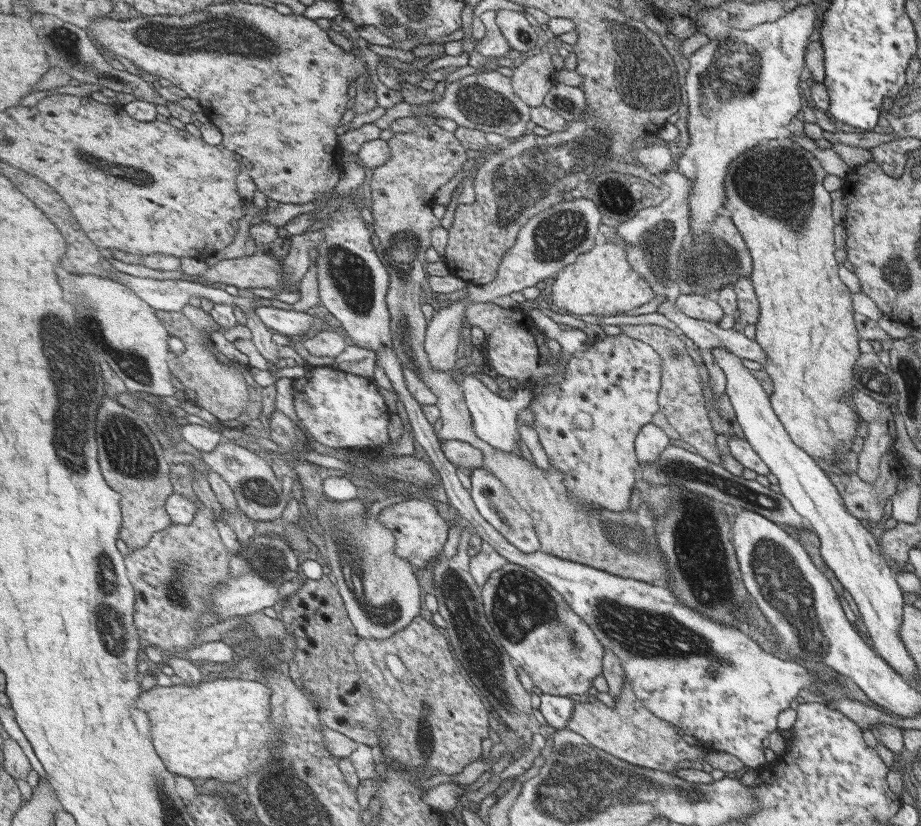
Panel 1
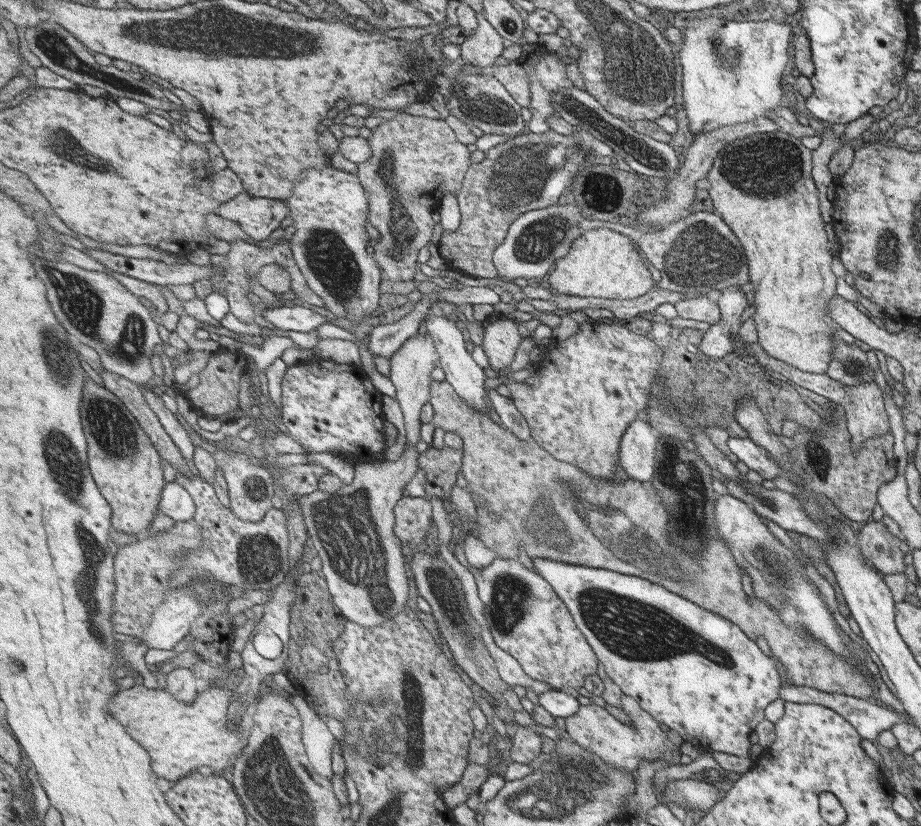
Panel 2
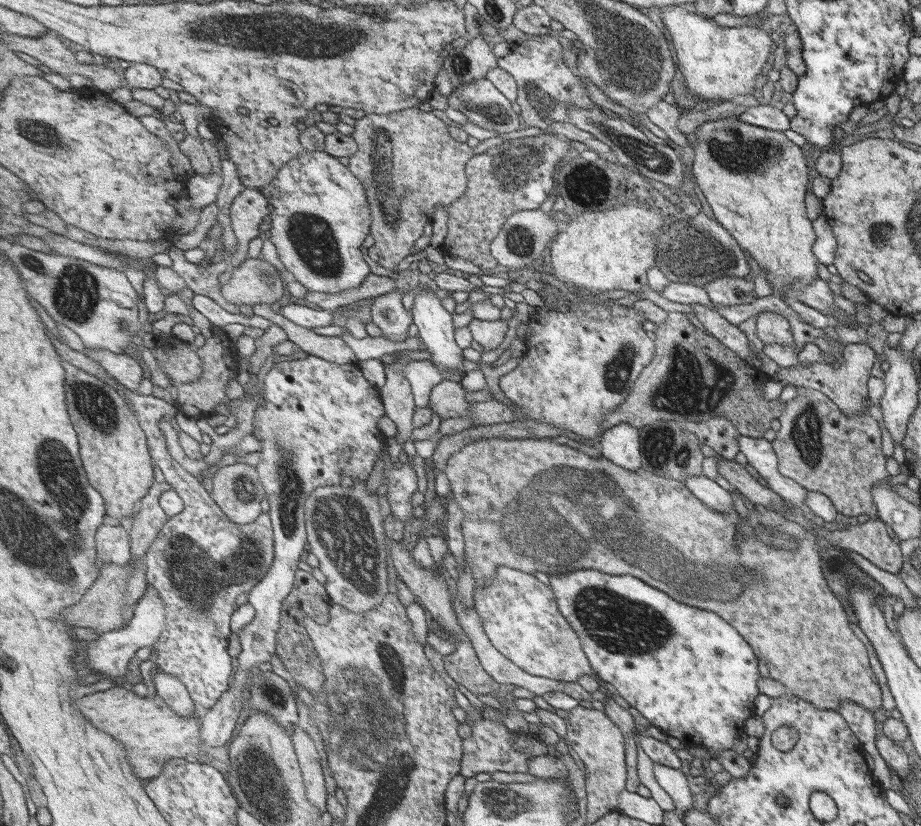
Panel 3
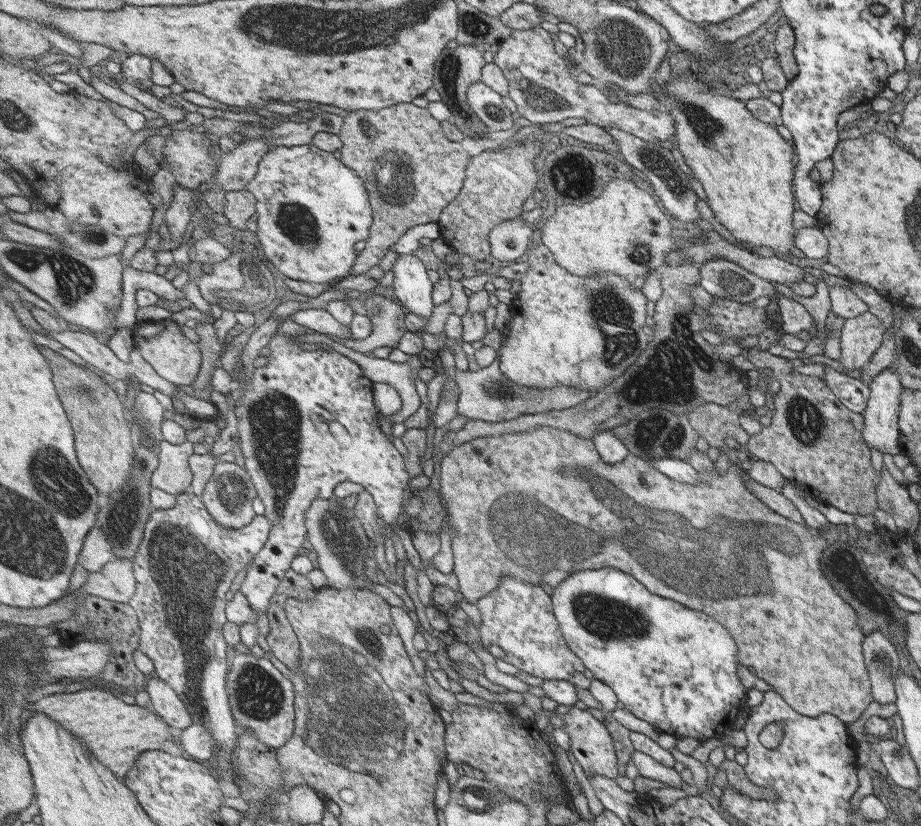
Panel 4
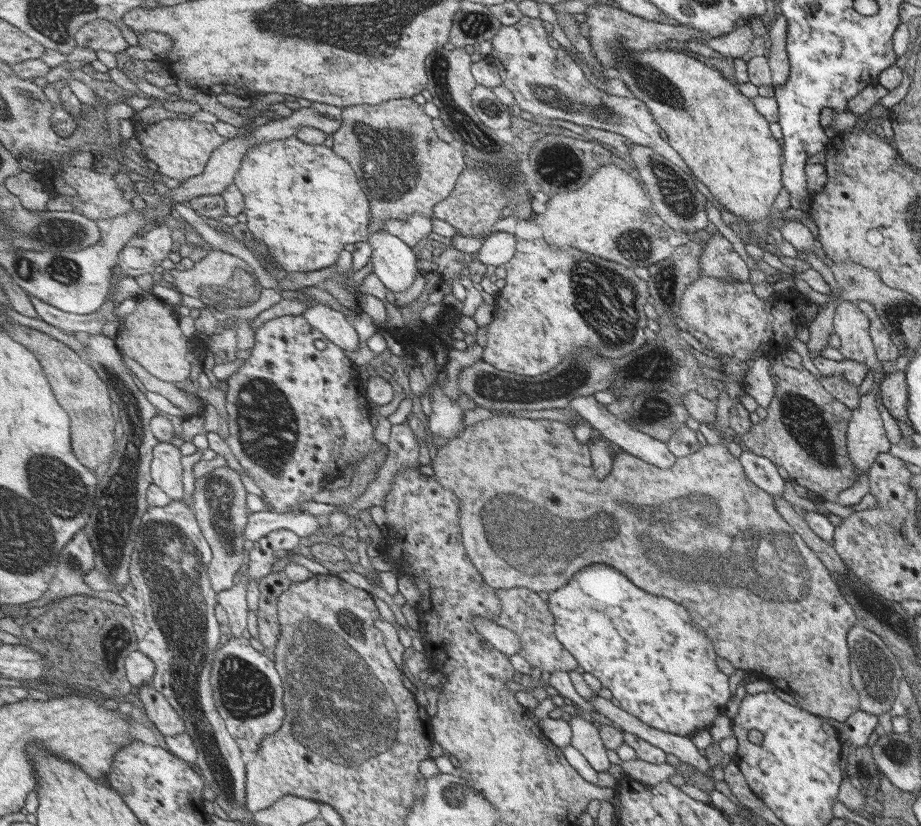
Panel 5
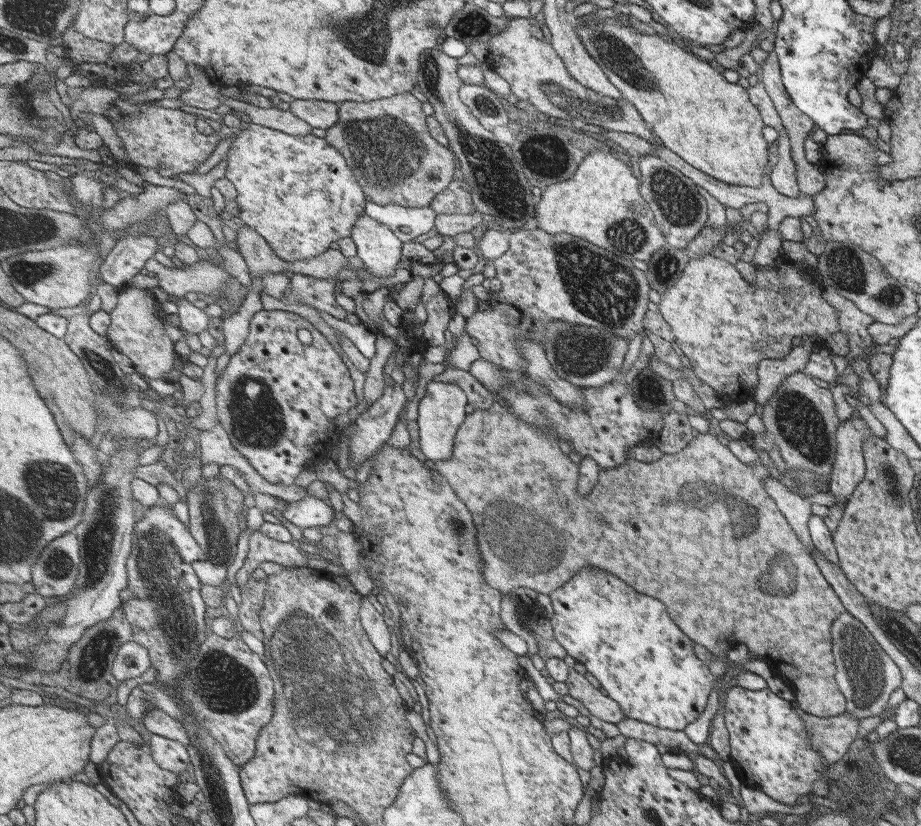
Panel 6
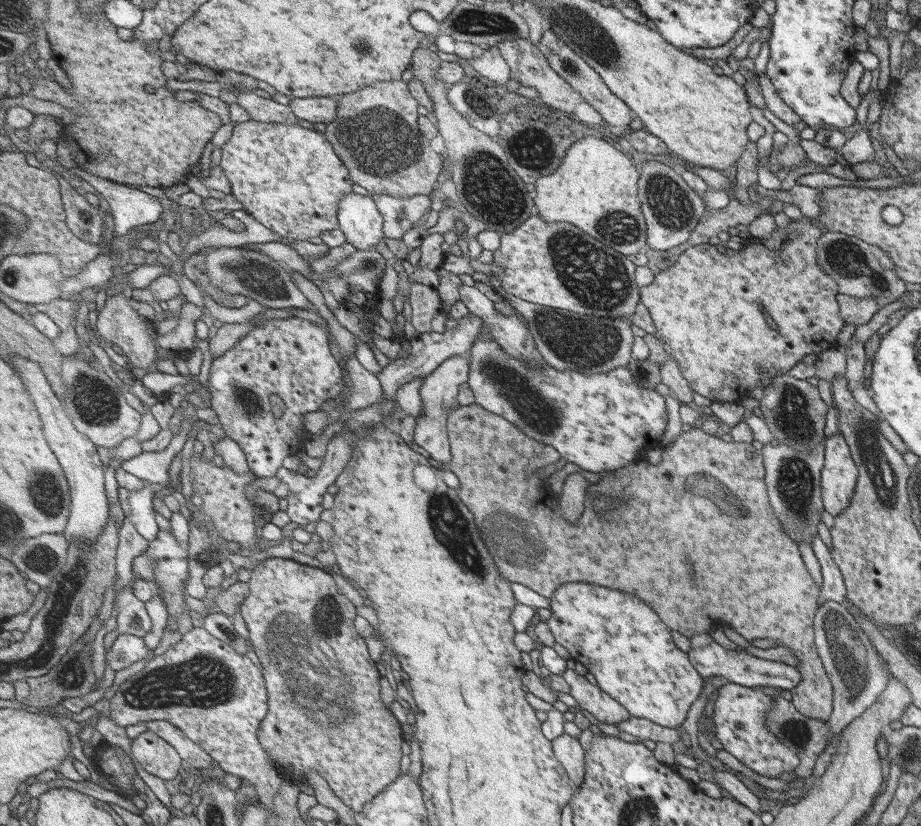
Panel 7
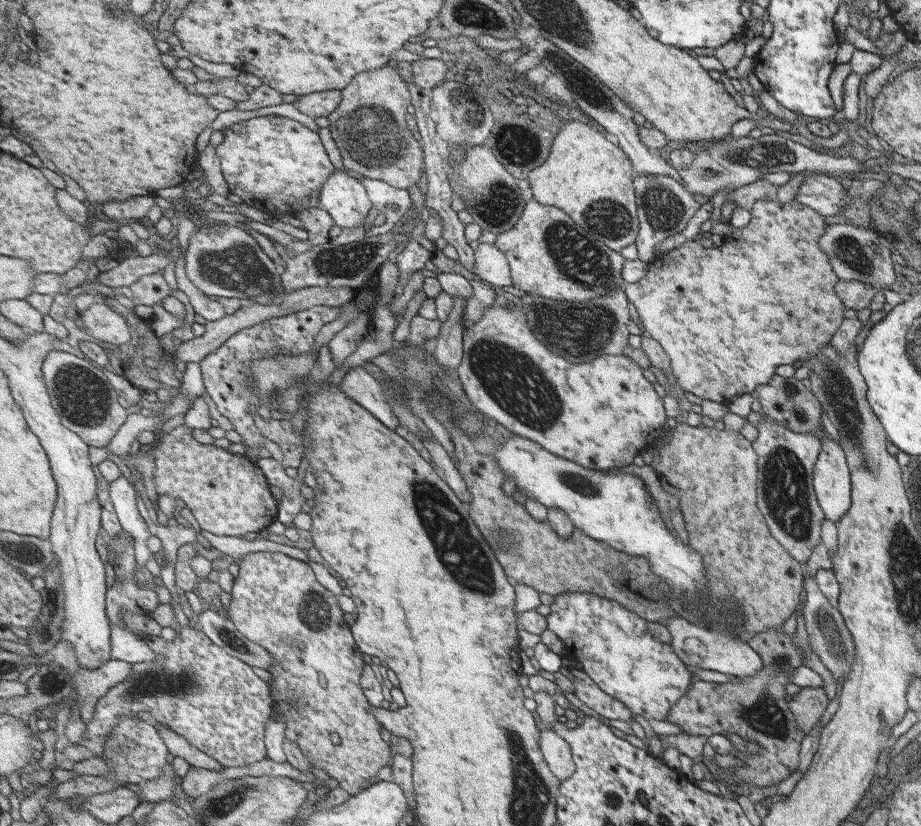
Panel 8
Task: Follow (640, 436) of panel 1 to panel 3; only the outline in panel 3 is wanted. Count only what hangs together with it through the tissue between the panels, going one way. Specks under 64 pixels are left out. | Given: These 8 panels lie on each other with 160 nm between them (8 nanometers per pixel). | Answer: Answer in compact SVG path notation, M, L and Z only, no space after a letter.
M621 423L605 429L595 444L595 452L625 470L641 468L638 428Z

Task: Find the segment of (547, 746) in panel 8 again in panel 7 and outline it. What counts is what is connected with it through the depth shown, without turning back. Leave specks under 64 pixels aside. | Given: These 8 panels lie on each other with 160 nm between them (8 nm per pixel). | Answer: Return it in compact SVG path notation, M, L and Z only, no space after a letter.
M563 733L551 740L554 755L564 766L565 772L576 785L584 779L585 756L577 738Z

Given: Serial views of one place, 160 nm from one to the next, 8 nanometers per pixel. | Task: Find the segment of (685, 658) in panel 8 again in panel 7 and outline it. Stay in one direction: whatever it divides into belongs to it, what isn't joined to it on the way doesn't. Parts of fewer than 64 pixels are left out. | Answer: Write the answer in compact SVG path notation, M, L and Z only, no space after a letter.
M707 633L692 634L687 636L690 650L687 652L688 659L695 666L701 677L723 676L730 683L738 684L747 688L753 686L772 686L779 689L791 690L801 680L800 672L794 667L786 666L781 662L761 660L747 654L744 650L725 650L716 644Z

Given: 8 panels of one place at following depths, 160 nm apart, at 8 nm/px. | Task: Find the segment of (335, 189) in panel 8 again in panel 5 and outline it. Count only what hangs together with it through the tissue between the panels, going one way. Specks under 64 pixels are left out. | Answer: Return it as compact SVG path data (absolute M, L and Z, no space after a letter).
M389 231L370 234L373 272L394 292L407 292L420 272L418 256L412 246Z

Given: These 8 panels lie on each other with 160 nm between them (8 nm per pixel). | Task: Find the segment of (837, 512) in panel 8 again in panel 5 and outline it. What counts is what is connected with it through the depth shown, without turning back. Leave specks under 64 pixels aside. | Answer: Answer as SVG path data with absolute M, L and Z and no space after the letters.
M880 382L871 386L871 390L860 396L860 401L857 409L852 409L849 422L846 429L846 448L849 452L849 460L858 472L858 475L867 471L871 466L872 460L880 452L888 452L890 443L885 437L883 422L877 411L878 405L875 401L875 396L880 394Z

